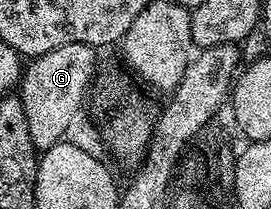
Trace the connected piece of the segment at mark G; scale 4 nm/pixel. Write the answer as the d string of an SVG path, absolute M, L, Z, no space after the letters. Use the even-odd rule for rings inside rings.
M73 43L57 47L53 51L45 51L45 55L32 57L26 62L17 95L25 107L25 115L29 119L29 135L36 150L53 147L70 134L67 132L70 131L71 124L83 105L87 89L89 93L96 76L95 53L96 46Z

